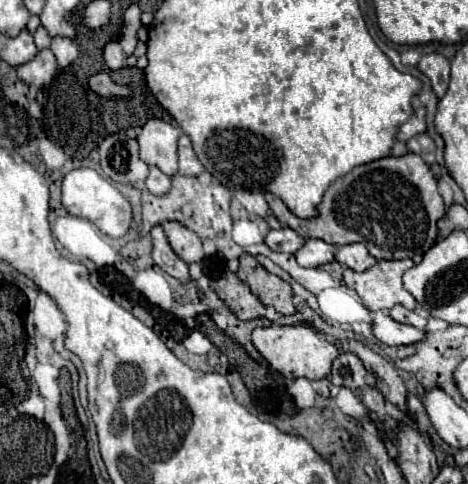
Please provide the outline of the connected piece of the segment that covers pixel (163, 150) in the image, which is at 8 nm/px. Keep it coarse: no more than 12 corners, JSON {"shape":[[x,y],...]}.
{"shape":[[148,119],[136,141],[140,157],[162,173],[176,173],[180,129]]}

